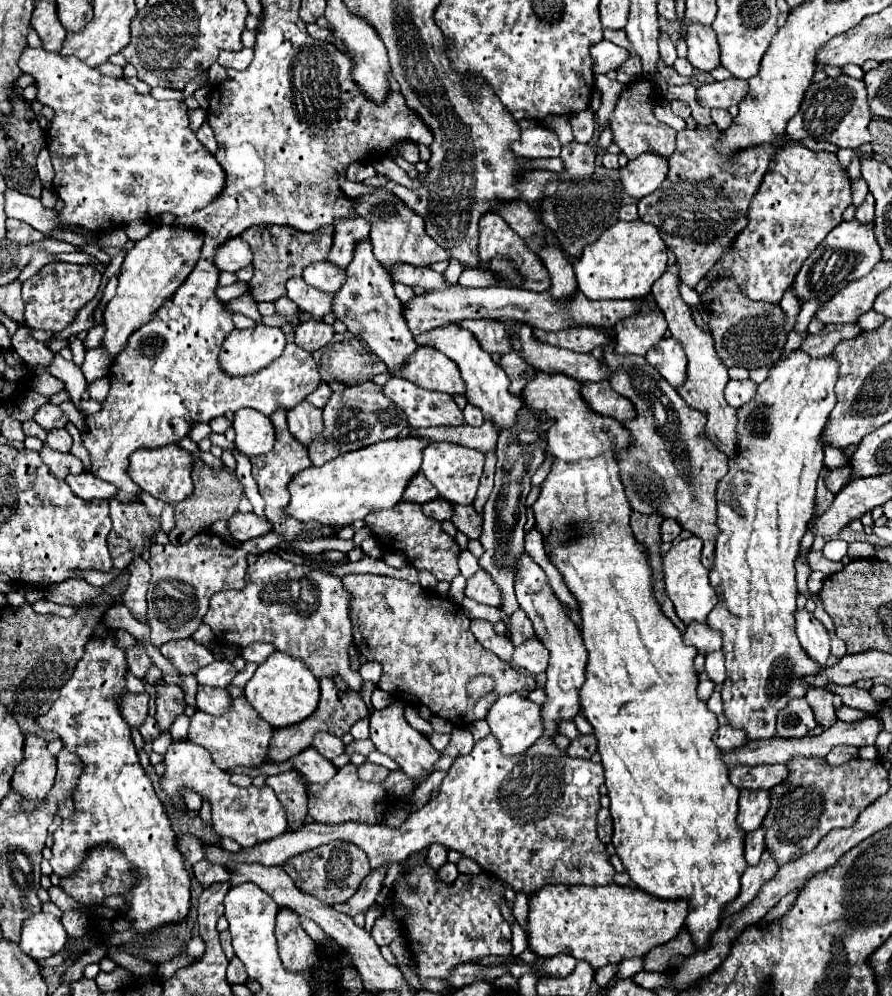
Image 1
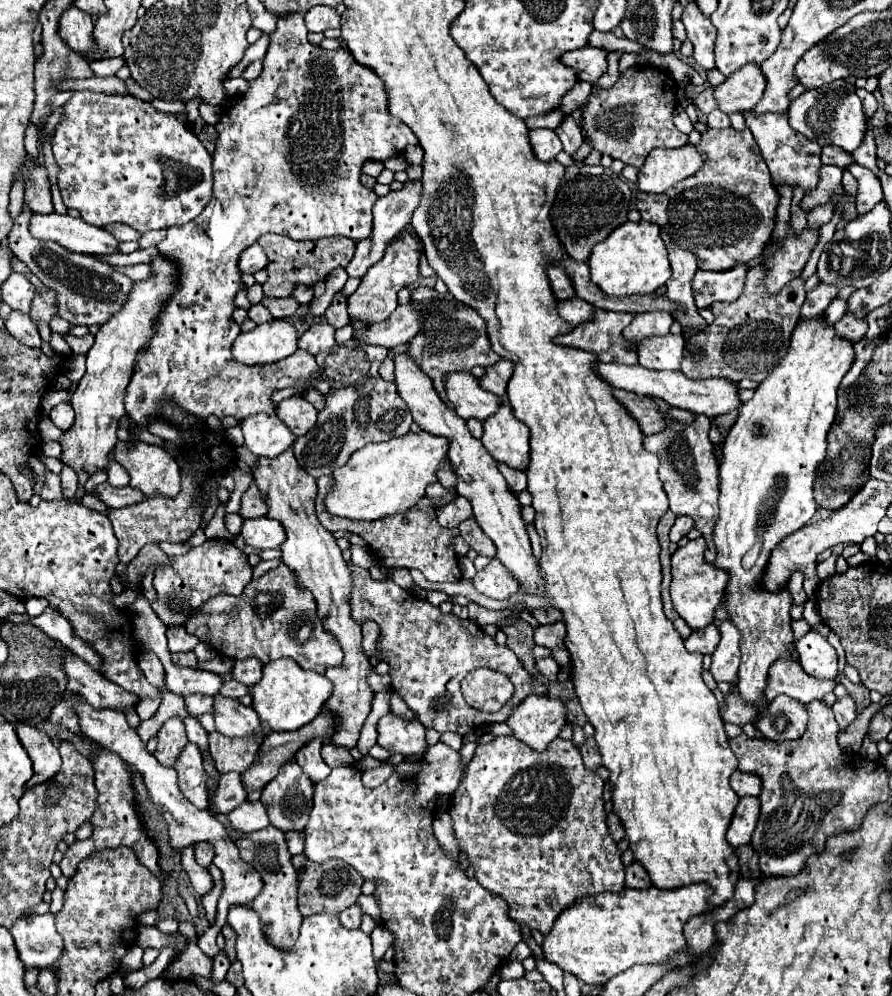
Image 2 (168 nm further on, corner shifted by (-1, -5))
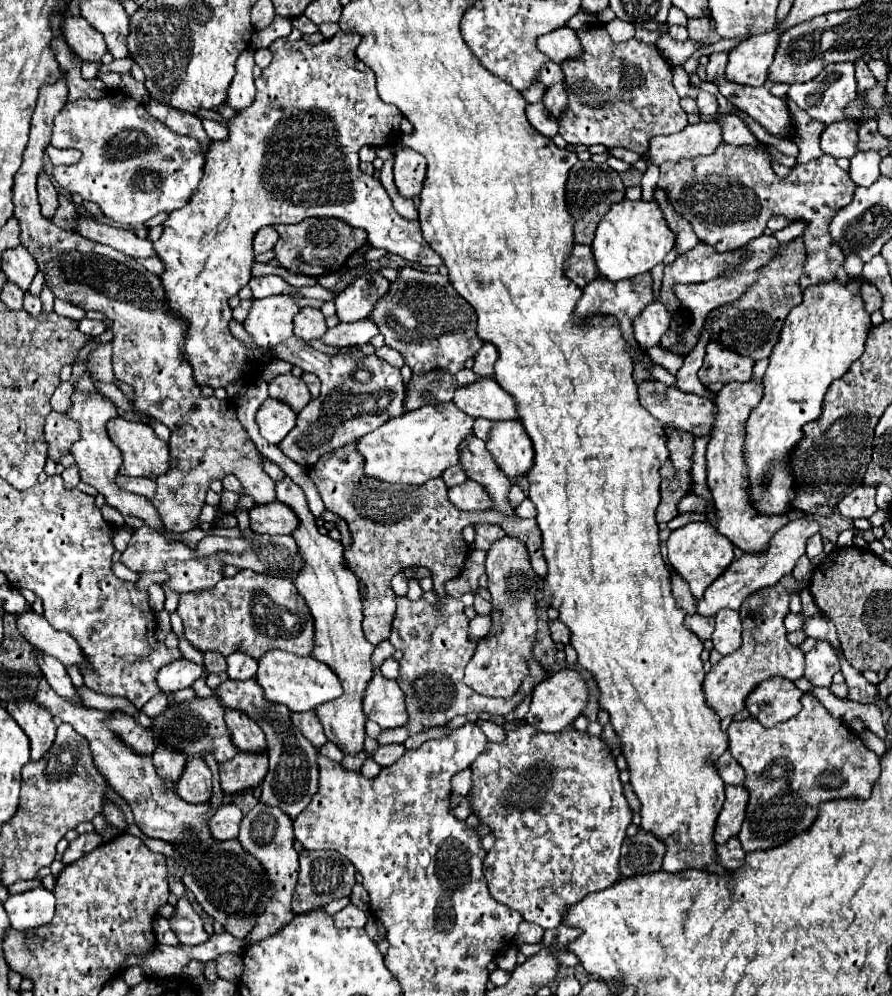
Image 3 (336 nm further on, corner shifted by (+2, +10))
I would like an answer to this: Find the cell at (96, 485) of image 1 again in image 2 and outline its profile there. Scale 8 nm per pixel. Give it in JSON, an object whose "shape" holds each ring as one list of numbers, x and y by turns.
{"shape":[[104,482,104,484,100,484,100,486,96,488,96,492,98,492,100,500,102,500,108,508,126,508,126,506,134,506,134,504,138,504,138,502,144,500,142,492,138,492,138,490,132,488,132,486,114,488,114,486,110,486,108,482]]}

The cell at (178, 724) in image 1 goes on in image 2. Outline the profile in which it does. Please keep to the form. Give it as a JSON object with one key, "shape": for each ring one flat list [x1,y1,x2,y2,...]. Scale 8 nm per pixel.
{"shape":[[188,742,174,770,178,772,178,786,182,794,186,796,186,800,190,800,196,808,206,810,208,808,208,788,206,788,208,776,202,762,204,760,200,754,200,748]]}

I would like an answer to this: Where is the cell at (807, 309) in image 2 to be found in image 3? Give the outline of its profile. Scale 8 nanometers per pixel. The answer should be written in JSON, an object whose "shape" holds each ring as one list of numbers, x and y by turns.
{"shape":[[855,121,831,123,821,133,821,149,827,155,821,155,819,159,813,159,805,165,795,165,785,179,775,175,771,159,761,143,757,145,721,143,717,151,711,155,661,165,657,187,665,191,675,213,679,213,683,219,691,223,699,241,711,245,717,253,739,249,749,241,743,247,747,249,745,263,727,269,723,275,719,275,725,279,757,271,761,265,765,265,765,261,769,261,775,255,779,241,775,237,761,237,769,217,785,215,793,221,805,219,809,225,803,233,803,239,809,255,805,263,805,275,801,277,801,289,807,289,811,285,821,285,835,279,837,269,845,263,845,255,841,253,839,245,835,245,829,237,829,221,841,207,853,201,855,183,851,181,849,173,835,163,837,161,835,157,853,157,857,153,857,143,859,137]]}

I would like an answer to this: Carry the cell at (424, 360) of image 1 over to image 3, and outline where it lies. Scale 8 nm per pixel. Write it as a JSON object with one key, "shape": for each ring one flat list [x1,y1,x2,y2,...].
{"shape":[[481,377,475,383,463,385,455,391,453,403,471,417,485,419,519,419,515,399,505,393,491,377]]}

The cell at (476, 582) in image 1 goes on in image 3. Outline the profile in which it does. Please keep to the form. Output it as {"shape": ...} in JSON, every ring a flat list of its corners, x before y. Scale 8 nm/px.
{"shape":[[503,537,491,545,485,559,485,573,489,577,489,593,493,603,493,627,485,639,479,641,475,655,465,667,465,685,485,697,511,697,527,675,527,659,537,633,535,603,541,589,541,579,529,565,527,549,513,537]]}

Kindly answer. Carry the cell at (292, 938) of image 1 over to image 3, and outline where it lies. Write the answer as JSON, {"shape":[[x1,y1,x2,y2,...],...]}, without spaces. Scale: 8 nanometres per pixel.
{"shape":[[257,803,243,817,237,839,239,839,241,847,261,863,261,867,265,869,267,879,271,883,271,899,269,899,265,911,257,917,251,933,245,939,245,943,251,945,269,935,275,935,279,929,283,929,293,919,295,913,291,911,291,899,293,899,293,891,297,885,297,875,299,875,299,855,293,849,293,821,279,807,269,807,269,805]]}

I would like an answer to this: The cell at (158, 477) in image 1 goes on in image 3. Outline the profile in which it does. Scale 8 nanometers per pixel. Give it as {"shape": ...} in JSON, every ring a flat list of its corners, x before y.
{"shape":[[115,417,107,423,111,441,123,453,123,475,157,479,169,471,169,445,145,423]]}

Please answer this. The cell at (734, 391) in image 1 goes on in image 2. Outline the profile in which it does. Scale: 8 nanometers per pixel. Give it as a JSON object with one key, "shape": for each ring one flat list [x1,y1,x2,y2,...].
{"shape":[[598,364,598,374,608,380,608,384,614,384,614,388,624,388,636,394,646,394,654,398,662,398,670,406,694,412,694,414,704,414,708,418,736,410,742,402,738,398,738,388,730,384,728,380,722,378,708,378,708,380,690,380,682,372,656,372,656,370,646,370,642,366,624,366,624,364]]}

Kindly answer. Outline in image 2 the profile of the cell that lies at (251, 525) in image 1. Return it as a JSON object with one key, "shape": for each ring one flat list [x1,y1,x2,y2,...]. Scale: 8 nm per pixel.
{"shape":[[250,518,244,520,242,536,248,546,254,550,266,550,266,548,280,548,280,544,286,540,286,532,278,520,272,518]]}

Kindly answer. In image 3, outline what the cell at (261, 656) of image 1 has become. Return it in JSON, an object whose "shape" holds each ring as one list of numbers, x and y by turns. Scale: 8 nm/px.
{"shape":[[231,653,227,657,227,675,235,681,247,681,253,679,257,673,257,661,253,657,247,657,245,653]]}

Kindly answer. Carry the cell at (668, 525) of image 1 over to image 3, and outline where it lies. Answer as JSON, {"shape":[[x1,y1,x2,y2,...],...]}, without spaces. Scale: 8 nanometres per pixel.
{"shape":[[687,493,681,501,679,501,679,513,705,513,707,511,707,501,703,501,701,497]]}

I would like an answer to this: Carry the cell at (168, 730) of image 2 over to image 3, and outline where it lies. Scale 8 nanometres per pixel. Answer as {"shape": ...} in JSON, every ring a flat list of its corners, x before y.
{"shape":[[157,743,157,749,153,753,153,765,155,765,159,777,169,779,169,781,177,781,183,773,185,761,187,759,185,759,183,753,179,753,175,749,169,749,167,745]]}

